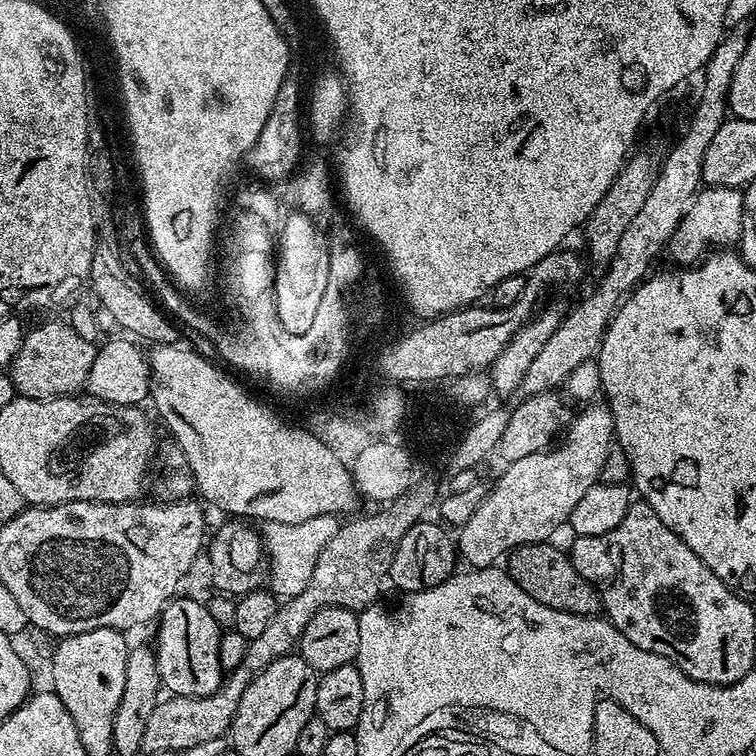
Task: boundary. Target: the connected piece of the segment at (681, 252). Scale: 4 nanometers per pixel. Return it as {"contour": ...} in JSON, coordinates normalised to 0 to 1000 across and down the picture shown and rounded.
{"contour":[[[930,247],[906,276],[898,304],[884,317],[880,340],[898,344],[894,345],[898,351],[915,352],[925,348],[938,331],[972,324],[980,312],[983,282],[984,255],[980,250]]]}

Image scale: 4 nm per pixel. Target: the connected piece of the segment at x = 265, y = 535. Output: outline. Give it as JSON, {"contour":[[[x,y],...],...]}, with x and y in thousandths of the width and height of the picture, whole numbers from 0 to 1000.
{"contour":[[[422,681],[397,692],[351,689],[345,697],[345,718],[353,741],[352,767],[356,782],[368,791],[382,794],[392,790],[409,774],[415,757],[415,745],[437,712],[446,705],[450,690],[443,681]]]}

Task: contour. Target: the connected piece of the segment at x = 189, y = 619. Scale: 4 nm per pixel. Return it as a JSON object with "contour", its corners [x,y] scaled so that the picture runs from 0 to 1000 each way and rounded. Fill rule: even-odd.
{"contour":[[[243,788],[229,791],[212,811],[205,831],[212,903],[226,919],[278,921],[290,913],[299,893],[299,884],[291,880],[294,832],[278,817],[274,798]]]}

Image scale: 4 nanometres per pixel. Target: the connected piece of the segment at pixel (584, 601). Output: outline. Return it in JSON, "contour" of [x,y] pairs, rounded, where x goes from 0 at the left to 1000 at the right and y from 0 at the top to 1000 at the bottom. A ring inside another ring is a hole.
{"contour":[[[734,718],[692,720],[679,725],[669,737],[669,755],[675,765],[706,796],[717,796],[717,802],[728,802],[728,807],[738,807],[761,815],[787,815],[795,808],[794,787],[765,754],[759,754],[759,743],[750,729],[734,725]]]}

